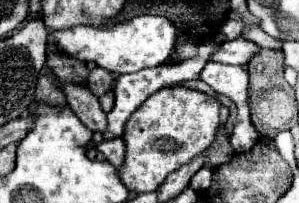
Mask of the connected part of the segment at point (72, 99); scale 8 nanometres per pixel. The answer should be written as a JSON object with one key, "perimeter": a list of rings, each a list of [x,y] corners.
{"perimeter":[[[60,82],[60,84],[62,84],[62,90],[66,92],[68,106],[74,110],[80,122],[88,126],[92,132],[106,132],[108,118],[100,110],[98,98],[84,86],[66,86],[66,82]]]}

